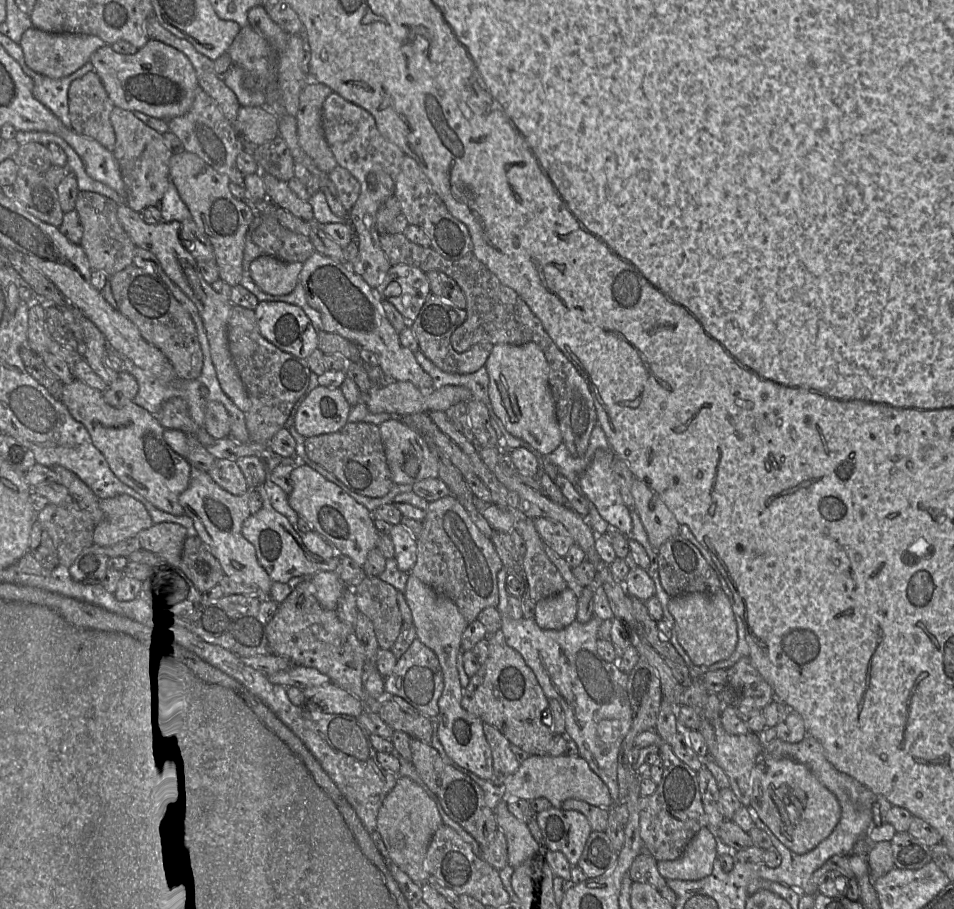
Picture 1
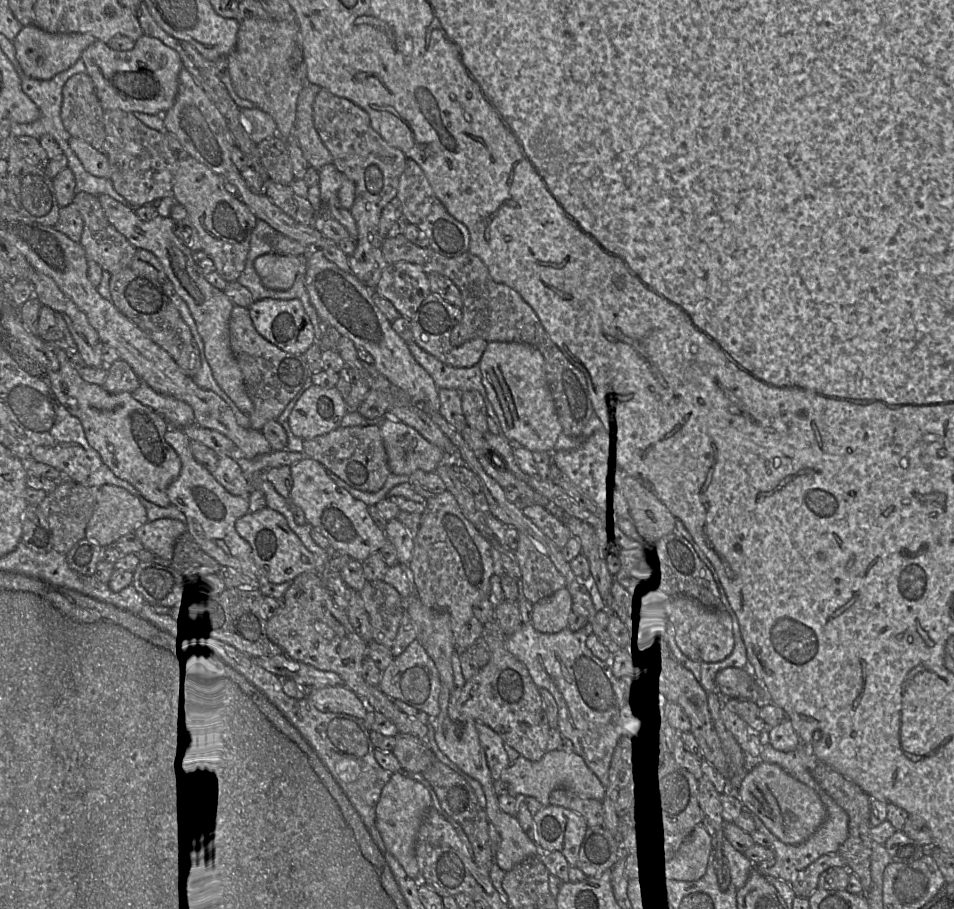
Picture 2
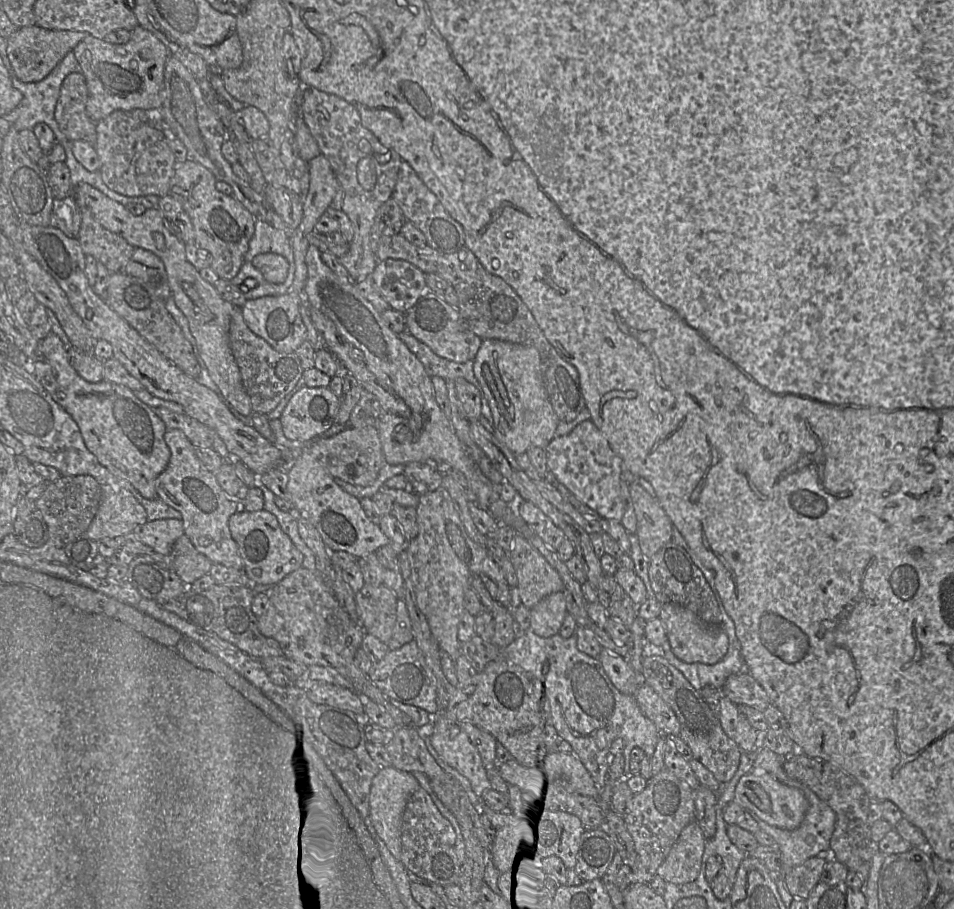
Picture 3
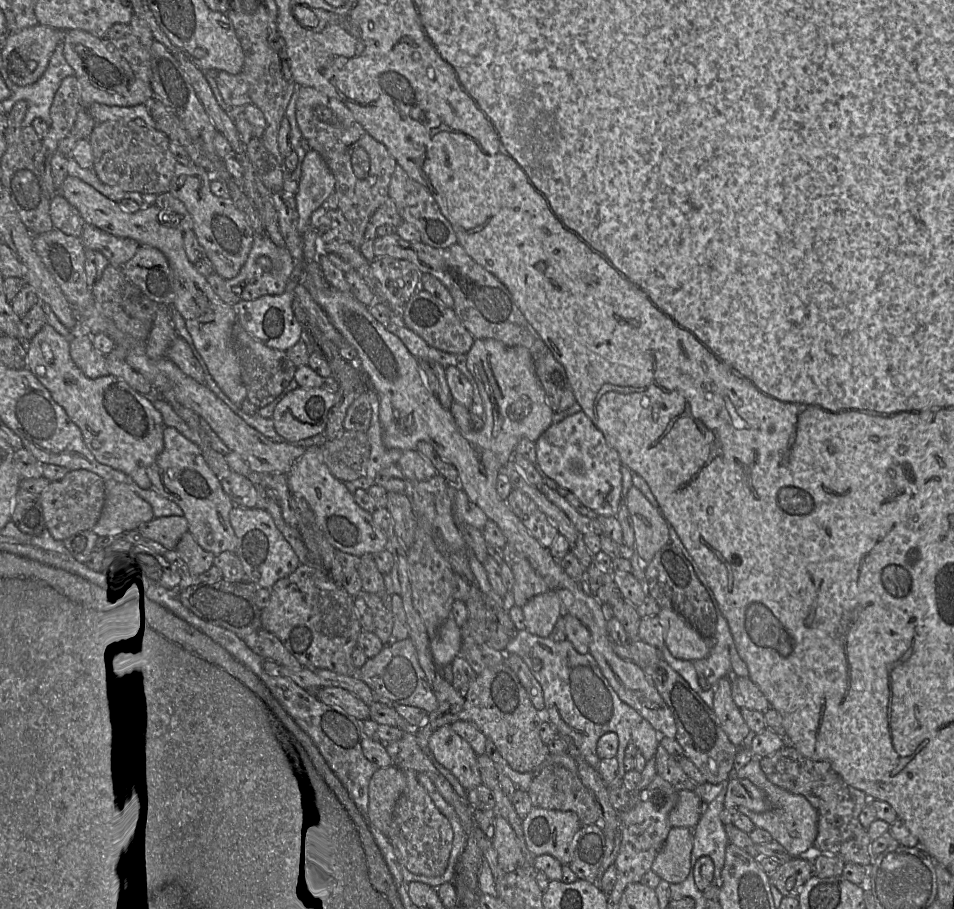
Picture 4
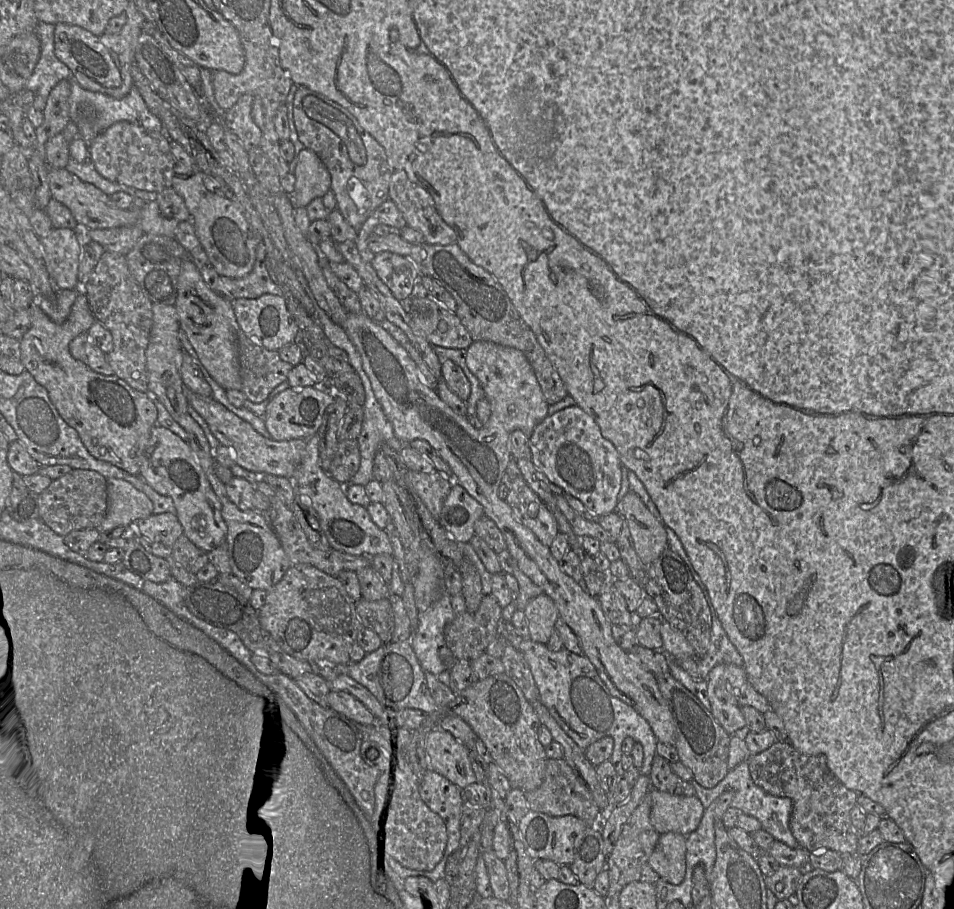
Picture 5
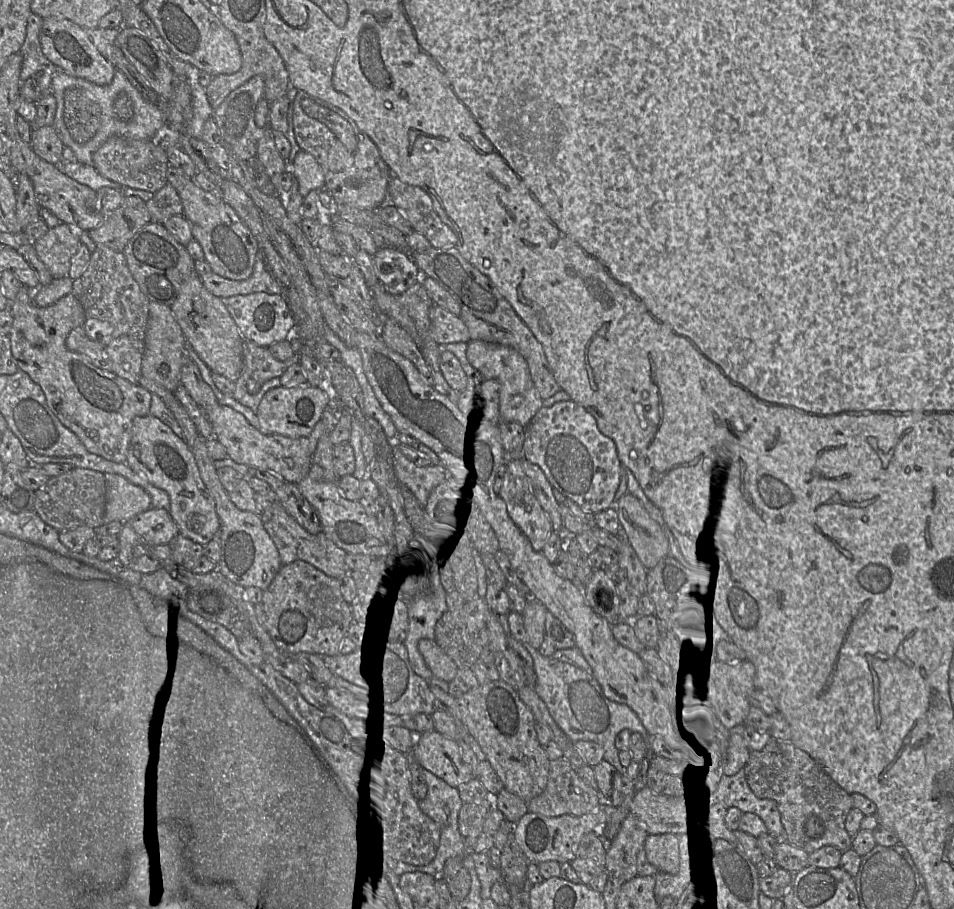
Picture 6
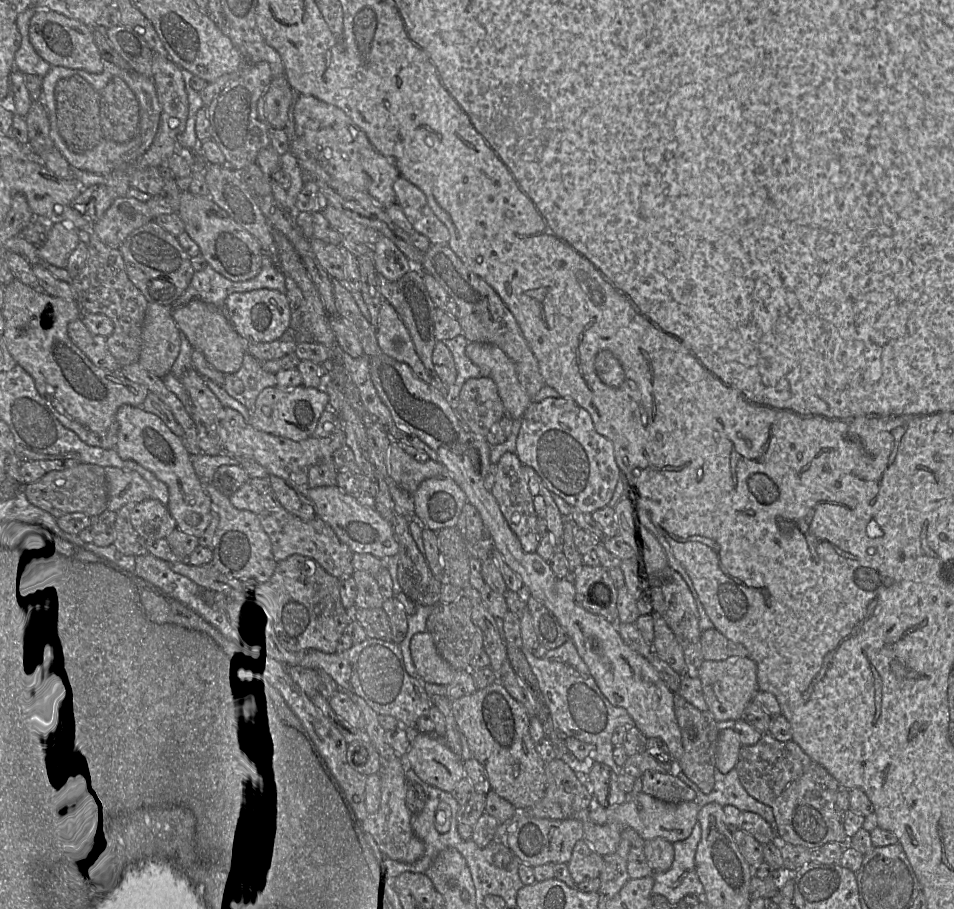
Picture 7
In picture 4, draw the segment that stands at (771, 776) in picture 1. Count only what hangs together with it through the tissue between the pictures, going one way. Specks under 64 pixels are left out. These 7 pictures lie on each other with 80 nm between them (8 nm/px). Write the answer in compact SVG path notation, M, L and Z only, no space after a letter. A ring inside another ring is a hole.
M734 778L727 786L724 808L740 806L754 812L764 812L770 808L762 791L750 780Z

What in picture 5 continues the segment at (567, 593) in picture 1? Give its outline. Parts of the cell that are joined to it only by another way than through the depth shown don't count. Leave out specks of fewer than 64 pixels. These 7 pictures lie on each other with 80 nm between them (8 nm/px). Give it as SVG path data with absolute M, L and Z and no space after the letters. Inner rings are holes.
M541 594L528 602L523 609L527 621L529 639L533 642L546 644L560 619L553 600Z

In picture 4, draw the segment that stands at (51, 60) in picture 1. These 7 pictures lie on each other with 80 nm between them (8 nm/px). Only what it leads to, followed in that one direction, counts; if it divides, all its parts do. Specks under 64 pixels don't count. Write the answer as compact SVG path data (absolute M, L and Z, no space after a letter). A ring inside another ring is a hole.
M40 24L16 33L7 33L3 37L2 60L9 79L18 86L27 86L37 82L45 73L56 47L63 43L65 35L66 30Z

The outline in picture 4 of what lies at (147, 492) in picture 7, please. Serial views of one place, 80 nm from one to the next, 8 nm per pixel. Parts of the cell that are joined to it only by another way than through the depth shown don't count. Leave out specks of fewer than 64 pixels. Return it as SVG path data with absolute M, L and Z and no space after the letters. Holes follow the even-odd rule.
M105 482L105 503L101 516L91 529L99 537L126 534L154 518L151 505L127 484Z

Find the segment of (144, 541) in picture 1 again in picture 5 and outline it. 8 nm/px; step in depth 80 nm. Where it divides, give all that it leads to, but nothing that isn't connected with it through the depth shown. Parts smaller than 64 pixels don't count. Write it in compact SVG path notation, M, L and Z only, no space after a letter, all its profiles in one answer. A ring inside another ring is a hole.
M153 513L149 517L139 520L133 528L136 530L136 535L141 535L171 549L176 540L183 534L181 523L172 513Z

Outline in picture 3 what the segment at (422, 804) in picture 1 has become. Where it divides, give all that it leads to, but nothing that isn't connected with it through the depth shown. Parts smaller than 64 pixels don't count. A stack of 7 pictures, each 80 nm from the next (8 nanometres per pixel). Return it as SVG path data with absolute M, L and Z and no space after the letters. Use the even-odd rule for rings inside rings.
M394 766L381 768L372 780L369 795L370 823L392 855L399 860L403 811L408 800L418 788L420 784L412 773L398 770Z

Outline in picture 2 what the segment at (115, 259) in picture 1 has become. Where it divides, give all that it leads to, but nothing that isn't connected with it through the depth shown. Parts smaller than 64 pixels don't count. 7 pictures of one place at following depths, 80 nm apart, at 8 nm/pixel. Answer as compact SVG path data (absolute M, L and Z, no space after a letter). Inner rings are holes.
M79 192L75 194L73 203L83 219L83 233L80 244L85 250L87 260L96 262L103 271L111 274L128 268L137 249L110 224L98 196Z

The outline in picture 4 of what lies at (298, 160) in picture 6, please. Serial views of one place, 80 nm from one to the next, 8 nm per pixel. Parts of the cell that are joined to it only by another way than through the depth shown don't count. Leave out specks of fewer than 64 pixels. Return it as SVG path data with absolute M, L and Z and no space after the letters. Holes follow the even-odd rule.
M307 150L298 183L295 198L299 214L298 231L302 235L311 226L311 214L335 193L336 180L323 157L315 150Z

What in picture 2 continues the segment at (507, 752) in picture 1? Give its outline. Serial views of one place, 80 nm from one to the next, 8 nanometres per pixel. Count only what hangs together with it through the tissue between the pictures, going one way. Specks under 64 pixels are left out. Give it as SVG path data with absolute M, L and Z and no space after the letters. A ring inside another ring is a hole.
M476 723L480 744L484 750L492 779L498 780L501 773L511 764L501 737L488 726Z

